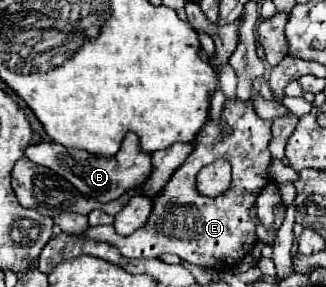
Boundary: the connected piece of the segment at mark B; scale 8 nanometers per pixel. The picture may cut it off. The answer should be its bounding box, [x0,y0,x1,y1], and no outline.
[25,134,151,202]

